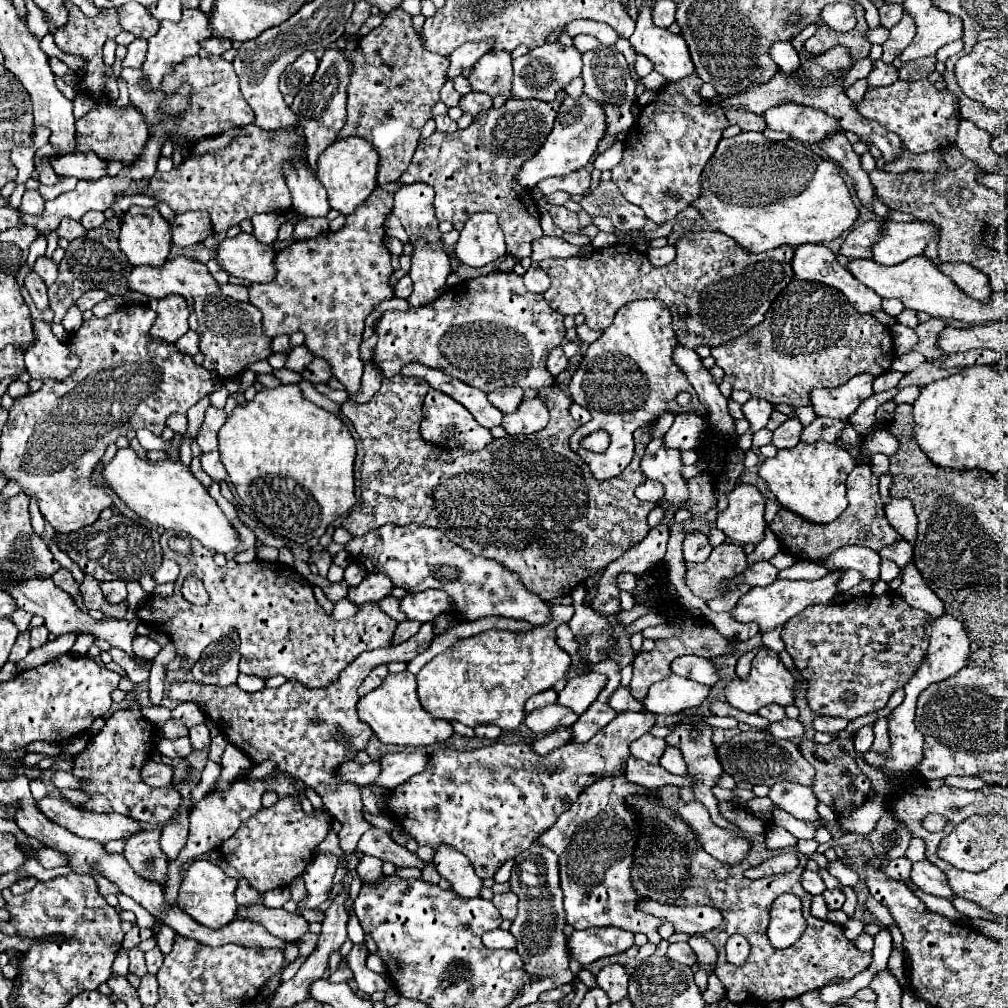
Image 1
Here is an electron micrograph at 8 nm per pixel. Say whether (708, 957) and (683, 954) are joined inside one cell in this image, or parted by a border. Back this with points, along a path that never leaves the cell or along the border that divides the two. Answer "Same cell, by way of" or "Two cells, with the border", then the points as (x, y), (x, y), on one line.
Two cells, with the border (688, 943), (691, 946), (691, 949), (695, 951), (695, 955), (697, 956), (697, 967)

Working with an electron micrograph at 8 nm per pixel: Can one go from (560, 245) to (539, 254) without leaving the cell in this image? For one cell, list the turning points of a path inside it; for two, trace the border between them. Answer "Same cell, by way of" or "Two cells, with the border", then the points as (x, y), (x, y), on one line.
Same cell, by way of (549, 245)

